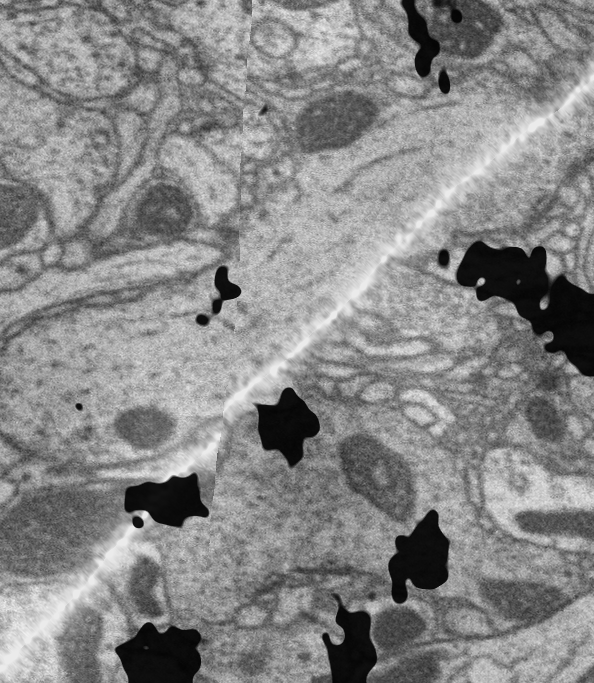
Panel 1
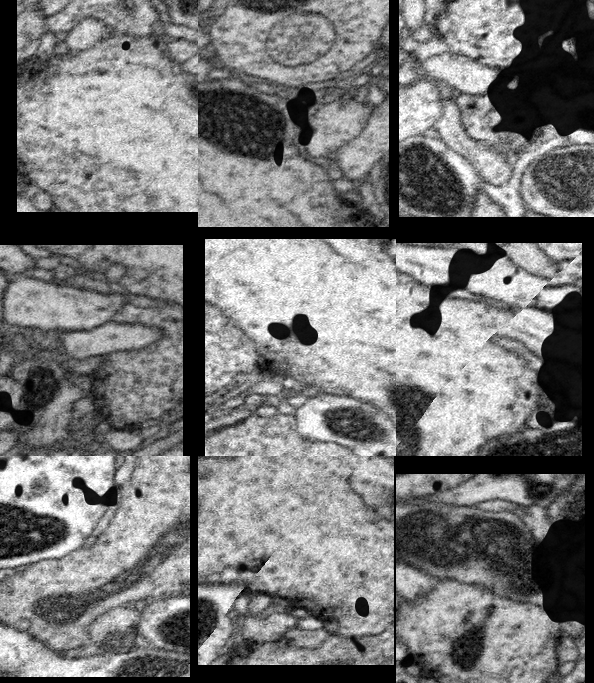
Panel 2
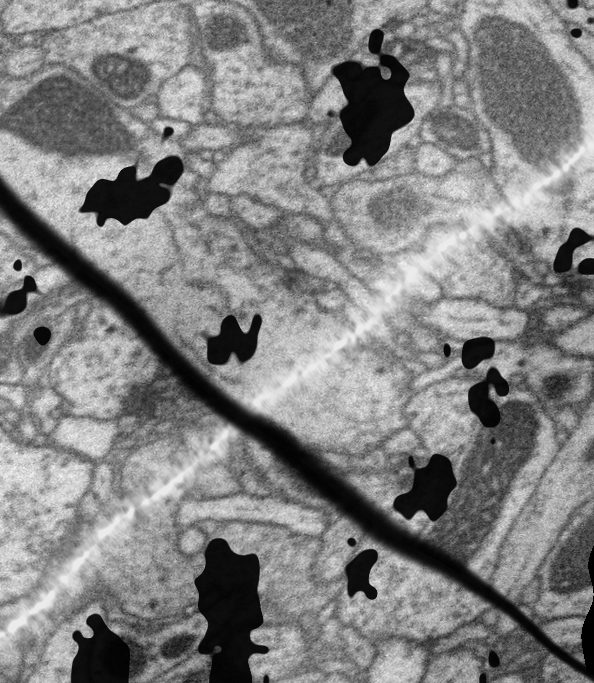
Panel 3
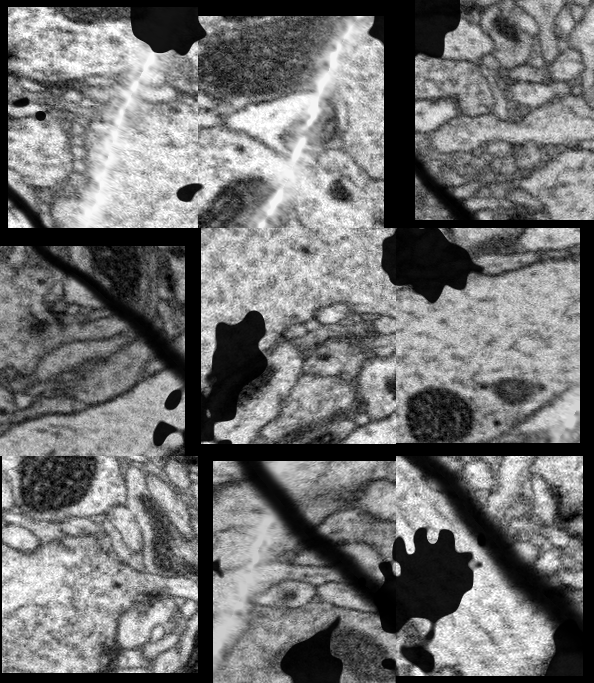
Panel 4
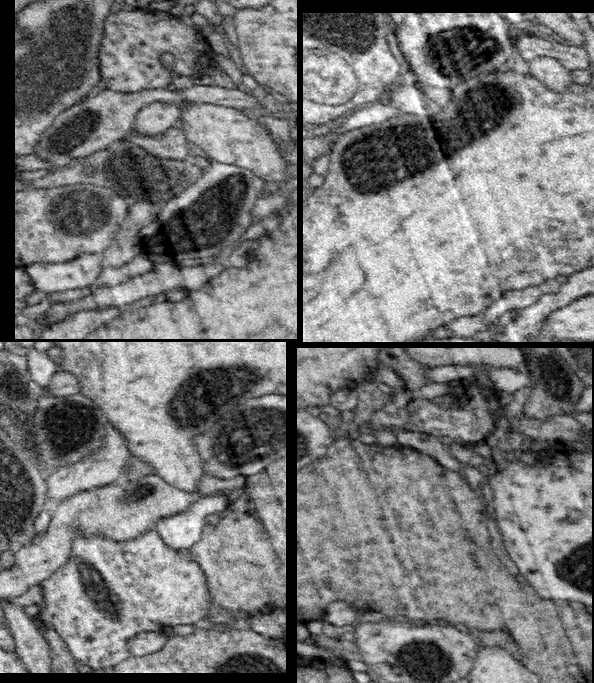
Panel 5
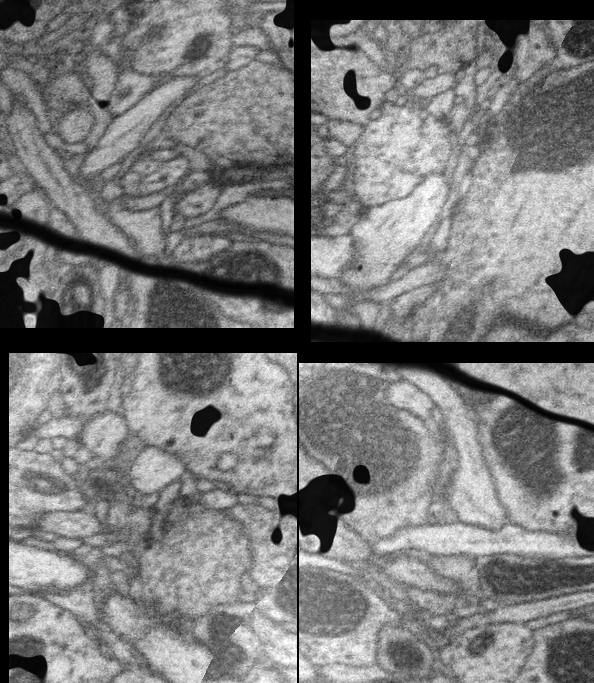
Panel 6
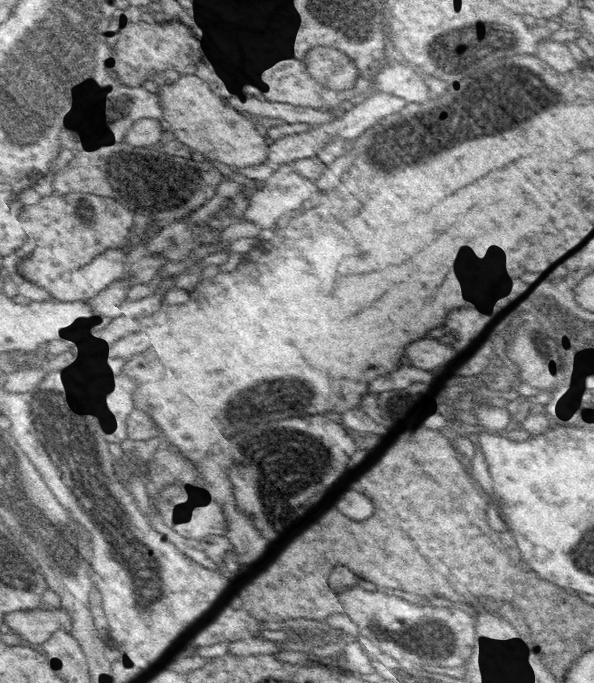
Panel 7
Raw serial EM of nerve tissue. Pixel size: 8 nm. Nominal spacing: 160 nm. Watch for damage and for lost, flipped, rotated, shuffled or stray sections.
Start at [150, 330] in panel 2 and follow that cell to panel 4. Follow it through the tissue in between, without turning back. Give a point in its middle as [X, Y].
[534, 95]

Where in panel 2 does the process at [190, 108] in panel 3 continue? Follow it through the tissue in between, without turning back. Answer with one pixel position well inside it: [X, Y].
[198, 70]

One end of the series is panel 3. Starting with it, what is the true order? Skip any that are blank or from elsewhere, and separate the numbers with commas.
3, 7, 5, 2, 1, 4, 6

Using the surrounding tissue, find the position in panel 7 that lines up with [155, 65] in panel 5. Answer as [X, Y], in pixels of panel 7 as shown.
[135, 60]

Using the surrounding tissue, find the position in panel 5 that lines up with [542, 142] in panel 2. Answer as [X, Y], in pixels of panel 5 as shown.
[80, 163]

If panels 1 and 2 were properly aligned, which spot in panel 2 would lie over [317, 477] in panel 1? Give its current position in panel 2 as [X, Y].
[293, 464]

